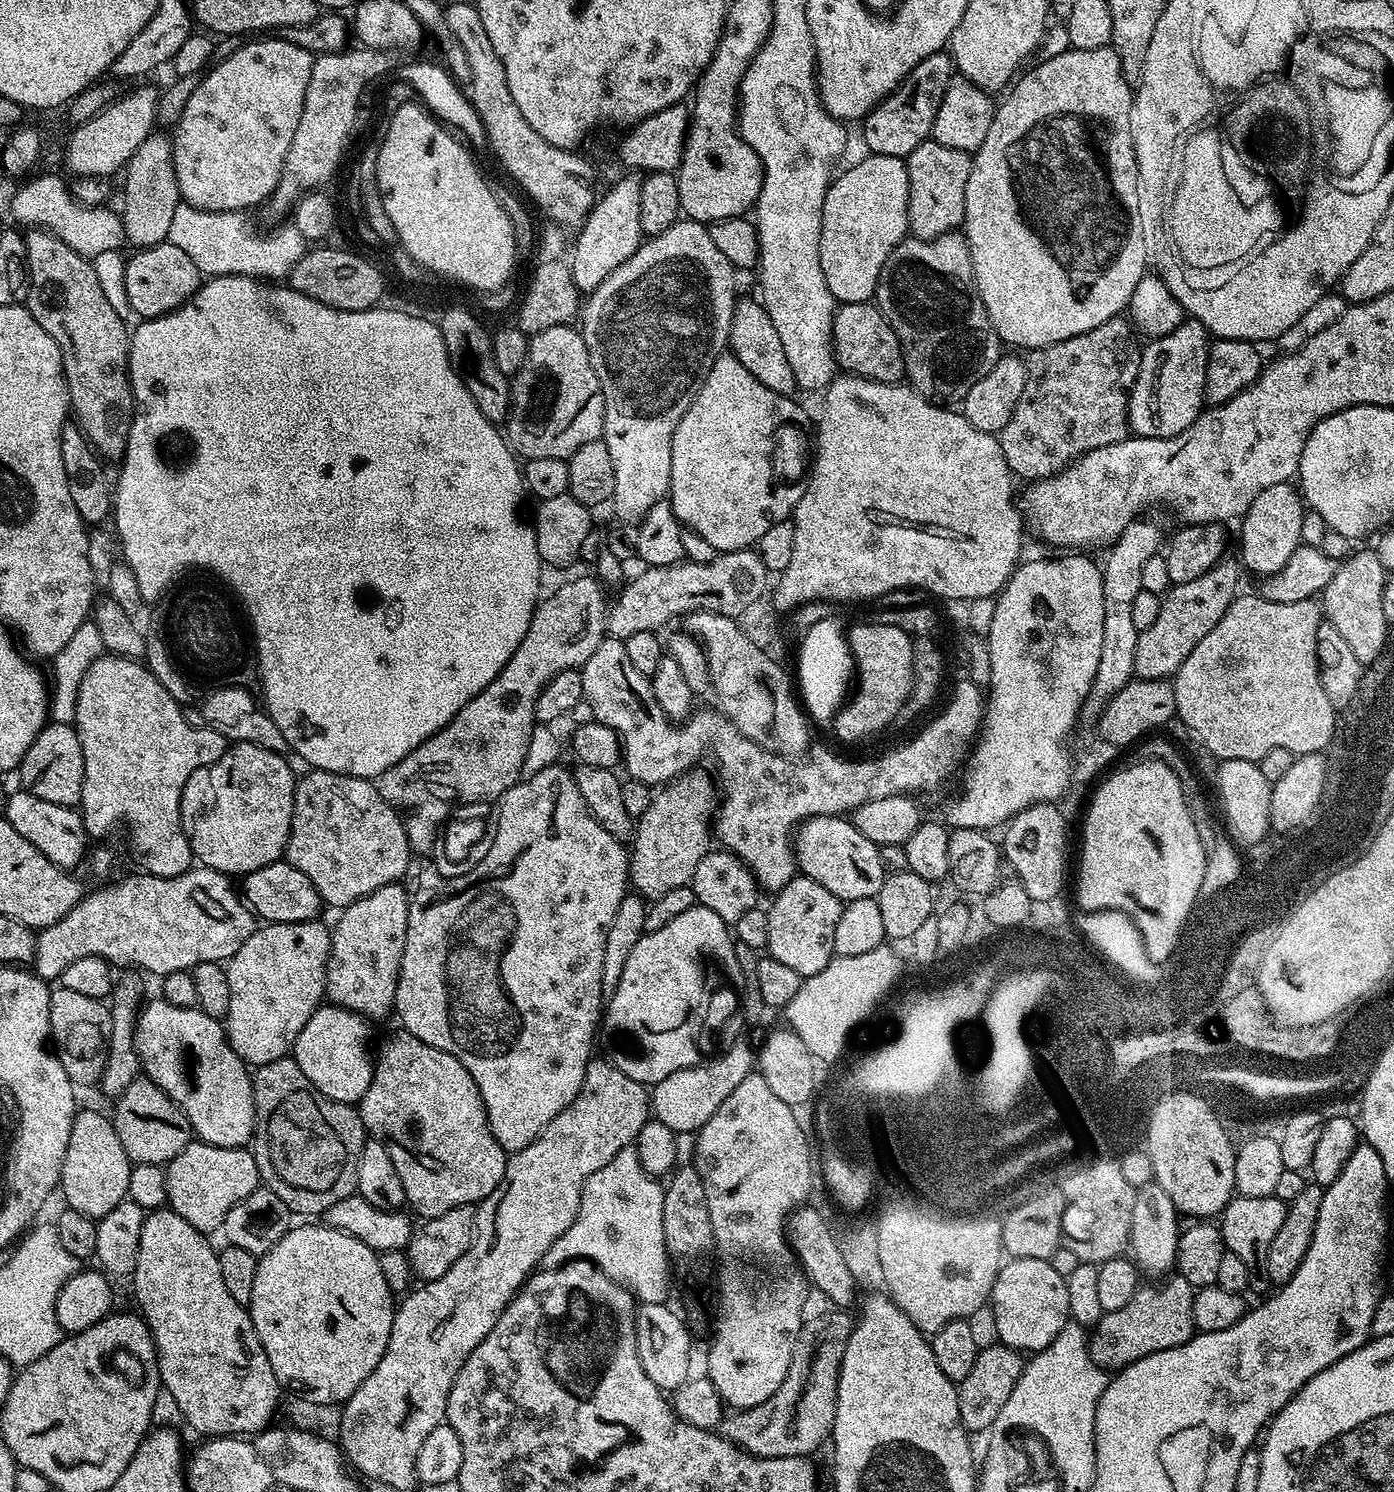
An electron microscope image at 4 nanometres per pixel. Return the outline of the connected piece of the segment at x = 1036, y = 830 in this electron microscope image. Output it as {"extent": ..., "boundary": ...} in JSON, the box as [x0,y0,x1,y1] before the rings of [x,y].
{"extent":[1002,803,1068,902],"boundary":[[[1055,803],[1031,804],[1012,817],[1003,829],[1002,856],[1013,868],[1015,879],[1034,902],[1052,900],[1064,888],[1064,867],[1068,864],[1068,824]]]}

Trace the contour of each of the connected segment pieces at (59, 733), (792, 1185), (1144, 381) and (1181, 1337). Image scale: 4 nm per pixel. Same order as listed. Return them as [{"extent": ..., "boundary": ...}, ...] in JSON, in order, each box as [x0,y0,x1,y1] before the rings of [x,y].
[{"extent":[18,722,84,808],"boundary":[[[49,722],[44,729],[30,742],[30,750],[22,758],[18,769],[18,777],[23,791],[34,794],[38,798],[46,798],[46,802],[58,802],[67,808],[79,805],[84,781],[84,759],[82,758],[82,742],[78,742],[78,734],[71,723],[59,724]]]},{"extent":[694,1074,814,1272],"boundary":[[[753,1074],[742,1078],[742,1082],[732,1091],[730,1098],[726,1098],[726,1102],[722,1102],[722,1106],[718,1106],[718,1110],[714,1110],[714,1114],[710,1117],[710,1122],[706,1122],[706,1126],[702,1126],[694,1136],[694,1140],[696,1140],[694,1166],[706,1186],[706,1202],[710,1206],[710,1222],[712,1223],[712,1238],[715,1247],[717,1249],[721,1248],[726,1255],[733,1256],[736,1260],[753,1260],[754,1263],[761,1264],[762,1267],[769,1268],[772,1272],[786,1267],[788,1260],[791,1261],[793,1259],[792,1249],[786,1235],[788,1217],[791,1216],[795,1208],[801,1207],[807,1201],[804,1199],[812,1192],[814,1148],[812,1144],[812,1148],[808,1145],[808,1136],[800,1129],[800,1120],[796,1117],[796,1112],[797,1109],[793,1105],[782,1102],[782,1098],[777,1098],[771,1092],[766,1078],[762,1078],[759,1074]]]},{"extent":[1128,319,1210,438],"boundary":[[[1189,319],[1173,332],[1143,345],[1140,369],[1128,395],[1128,426],[1137,436],[1166,438],[1182,434],[1205,407],[1204,383],[1210,333],[1199,322]]]},{"extent":[1088,1274,1197,1370],"boundary":[[[1172,1274],[1159,1282],[1152,1282],[1149,1288],[1148,1285],[1142,1286],[1134,1294],[1134,1298],[1130,1298],[1130,1302],[1122,1306],[1122,1310],[1105,1312],[1091,1329],[1088,1353],[1092,1355],[1092,1360],[1102,1369],[1119,1370],[1128,1364],[1138,1362],[1138,1358],[1146,1358],[1146,1354],[1158,1354],[1158,1350],[1170,1350],[1182,1346],[1197,1335],[1192,1313],[1195,1293],[1196,1289],[1192,1288],[1190,1282],[1186,1282],[1186,1278],[1182,1278],[1179,1274]]]}]

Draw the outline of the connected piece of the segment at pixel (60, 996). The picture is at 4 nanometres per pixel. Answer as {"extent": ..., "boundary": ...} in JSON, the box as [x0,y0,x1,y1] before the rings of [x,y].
{"extent":[48,986,112,1086],"boundary":[[[59,986],[53,987],[51,994],[48,1031],[56,1057],[62,1062],[73,1086],[99,1085],[100,1075],[108,1057],[108,1039],[112,1025],[108,1013],[109,1005],[104,1000],[86,998],[86,994],[77,994],[74,990]]]}

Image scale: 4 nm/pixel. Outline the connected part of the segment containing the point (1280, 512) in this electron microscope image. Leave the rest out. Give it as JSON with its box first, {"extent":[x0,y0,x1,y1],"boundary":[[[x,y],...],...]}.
{"extent":[1239,483,1306,577],"boundary":[[[1291,483],[1269,486],[1262,490],[1254,502],[1250,502],[1250,510],[1239,521],[1240,527],[1240,556],[1243,567],[1257,572],[1257,577],[1273,576],[1286,561],[1290,554],[1301,544],[1302,520],[1306,505],[1301,493]]]}

